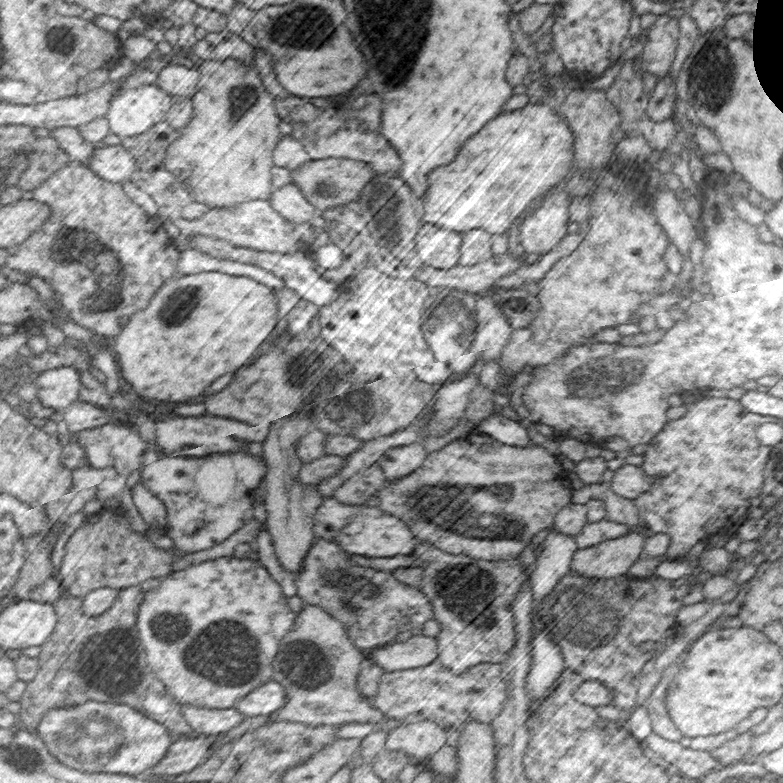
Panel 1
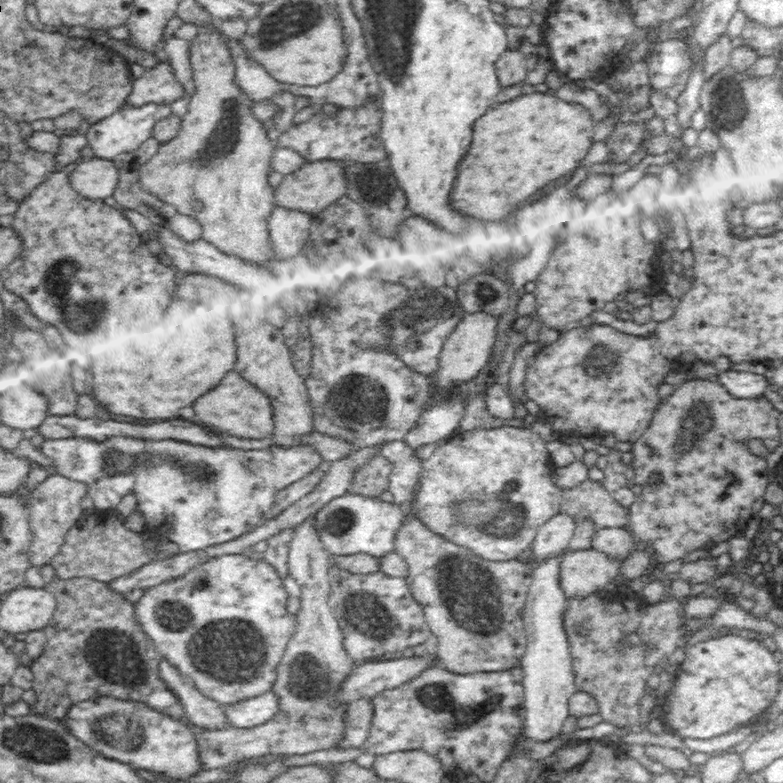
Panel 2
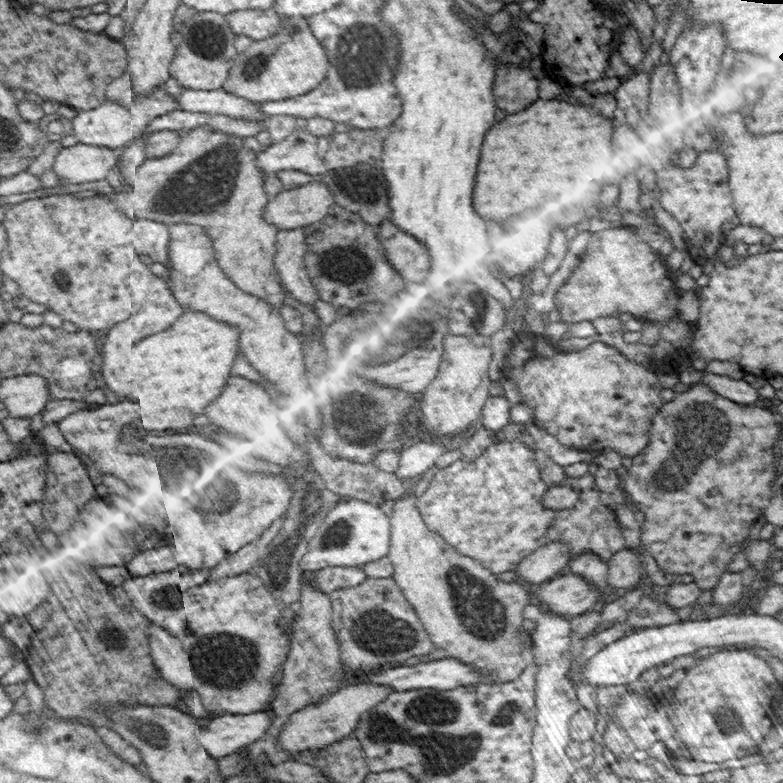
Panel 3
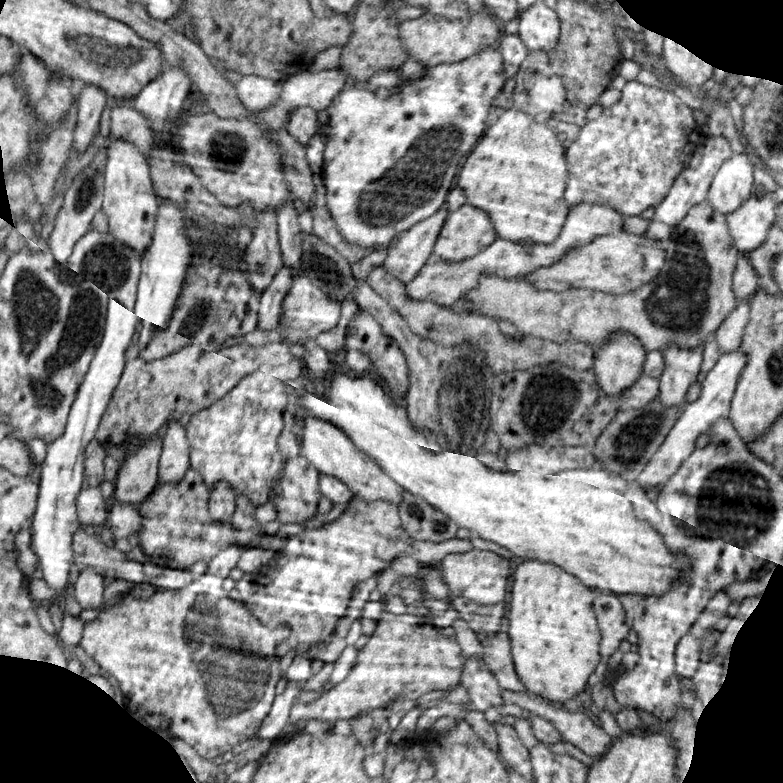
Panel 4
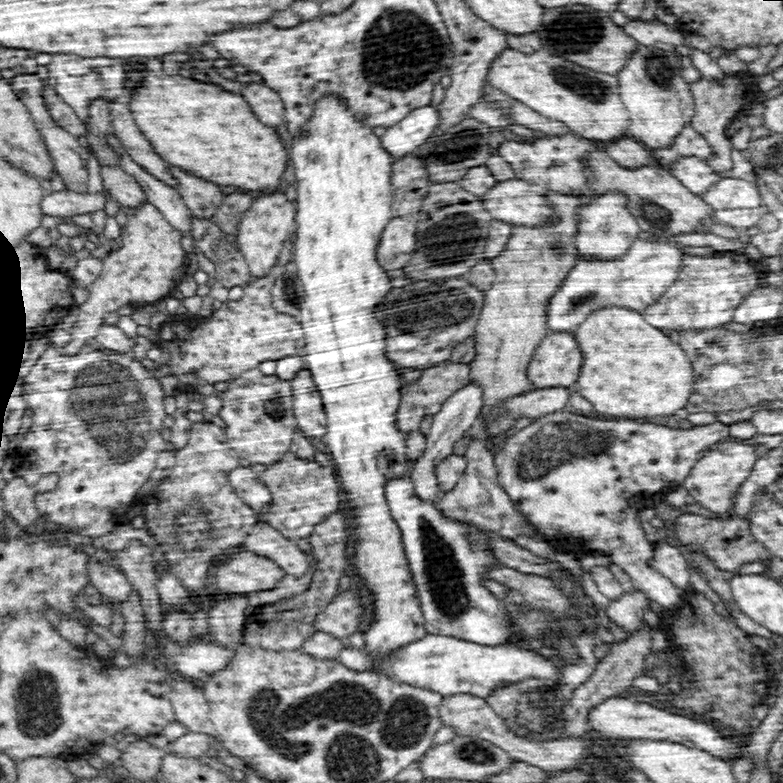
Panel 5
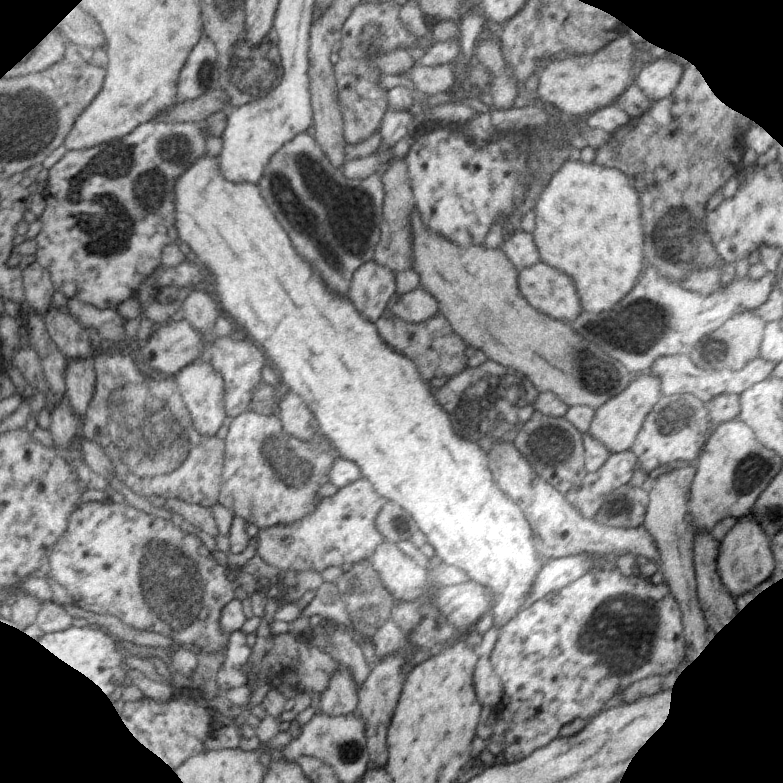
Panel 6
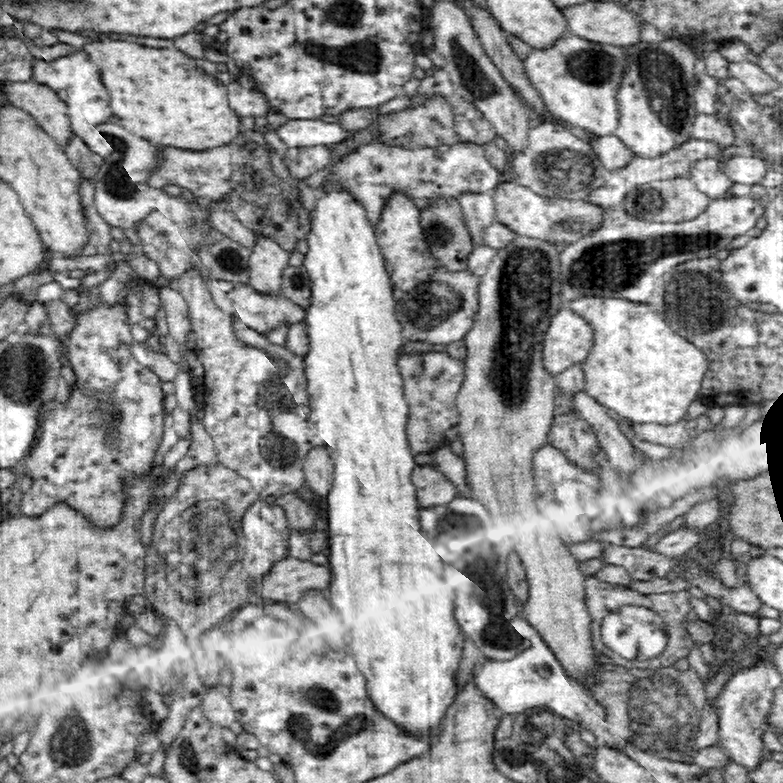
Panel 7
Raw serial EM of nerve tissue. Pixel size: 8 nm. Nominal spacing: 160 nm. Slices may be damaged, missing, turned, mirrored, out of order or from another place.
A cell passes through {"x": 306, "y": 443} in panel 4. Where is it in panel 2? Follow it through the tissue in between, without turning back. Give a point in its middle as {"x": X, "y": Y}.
{"x": 466, "y": 350}

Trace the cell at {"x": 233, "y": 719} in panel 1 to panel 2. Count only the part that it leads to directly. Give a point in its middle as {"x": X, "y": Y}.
{"x": 198, "y": 710}

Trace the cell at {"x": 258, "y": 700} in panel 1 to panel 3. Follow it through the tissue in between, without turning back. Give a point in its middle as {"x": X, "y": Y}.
{"x": 224, "y": 734}

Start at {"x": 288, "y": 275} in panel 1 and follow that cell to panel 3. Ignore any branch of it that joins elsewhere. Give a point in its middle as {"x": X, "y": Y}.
{"x": 146, "y": 238}

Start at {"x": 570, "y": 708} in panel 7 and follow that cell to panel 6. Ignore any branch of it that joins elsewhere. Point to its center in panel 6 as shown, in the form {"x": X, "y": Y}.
{"x": 253, "y": 133}

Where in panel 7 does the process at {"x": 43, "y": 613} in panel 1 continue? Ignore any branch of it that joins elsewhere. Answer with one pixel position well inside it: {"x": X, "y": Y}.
{"x": 778, "y": 584}

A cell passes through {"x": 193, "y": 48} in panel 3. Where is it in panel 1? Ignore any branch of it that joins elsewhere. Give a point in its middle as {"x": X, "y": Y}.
{"x": 224, "y": 157}

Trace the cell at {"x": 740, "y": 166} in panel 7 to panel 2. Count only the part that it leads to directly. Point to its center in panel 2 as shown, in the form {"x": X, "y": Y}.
{"x": 96, "y": 178}

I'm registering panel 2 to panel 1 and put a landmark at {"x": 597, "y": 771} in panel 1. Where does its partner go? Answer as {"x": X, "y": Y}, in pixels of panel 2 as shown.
{"x": 600, "y": 781}

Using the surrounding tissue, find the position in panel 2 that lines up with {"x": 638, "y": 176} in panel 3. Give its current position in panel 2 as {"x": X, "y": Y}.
{"x": 653, "y": 157}

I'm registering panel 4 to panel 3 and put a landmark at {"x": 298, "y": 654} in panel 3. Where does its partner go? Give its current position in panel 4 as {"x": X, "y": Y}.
{"x": 203, "y": 221}

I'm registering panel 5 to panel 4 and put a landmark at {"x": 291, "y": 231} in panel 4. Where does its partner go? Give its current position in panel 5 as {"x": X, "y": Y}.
{"x": 483, "y": 542}

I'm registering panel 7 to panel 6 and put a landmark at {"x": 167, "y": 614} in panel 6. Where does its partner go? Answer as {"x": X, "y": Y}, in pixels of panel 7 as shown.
{"x": 84, "y": 403}

